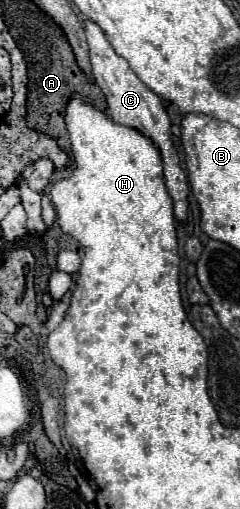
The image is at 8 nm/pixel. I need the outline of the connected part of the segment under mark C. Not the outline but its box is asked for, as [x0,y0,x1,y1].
[84,20,190,226]

